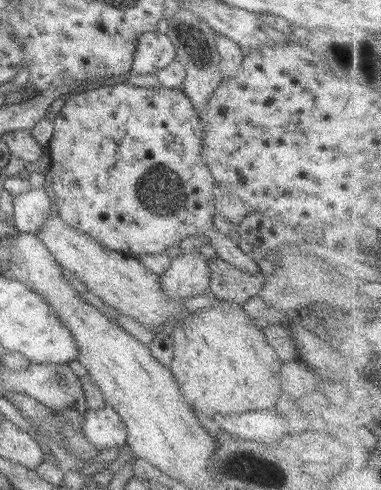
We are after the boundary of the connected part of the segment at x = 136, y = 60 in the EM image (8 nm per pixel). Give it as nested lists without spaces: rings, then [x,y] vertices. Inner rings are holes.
[[[143,32],[136,41],[131,74],[157,73],[175,59],[174,47],[166,34]]]

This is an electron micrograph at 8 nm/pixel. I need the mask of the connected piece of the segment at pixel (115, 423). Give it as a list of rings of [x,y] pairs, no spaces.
[[[109,405],[88,409],[82,422],[83,436],[98,450],[115,447],[119,450],[126,444],[126,428],[121,417]]]

